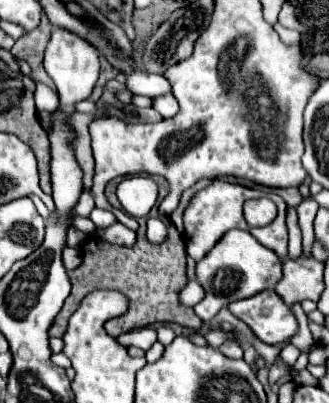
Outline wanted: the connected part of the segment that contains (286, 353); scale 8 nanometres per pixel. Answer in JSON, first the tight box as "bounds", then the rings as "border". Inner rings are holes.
{"bounds":[280,343,300,366],"border":[[[288,343],[280,352],[280,357],[288,366],[293,366],[300,355],[299,349],[293,344]]]}

